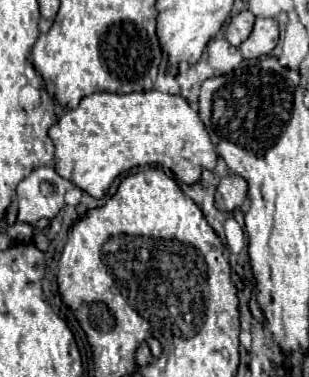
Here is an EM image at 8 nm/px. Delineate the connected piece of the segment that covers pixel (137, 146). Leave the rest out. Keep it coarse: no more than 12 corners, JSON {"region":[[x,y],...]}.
{"region":[[82,98],[56,170],[94,198],[160,164],[192,186],[218,154],[186,98]]}

